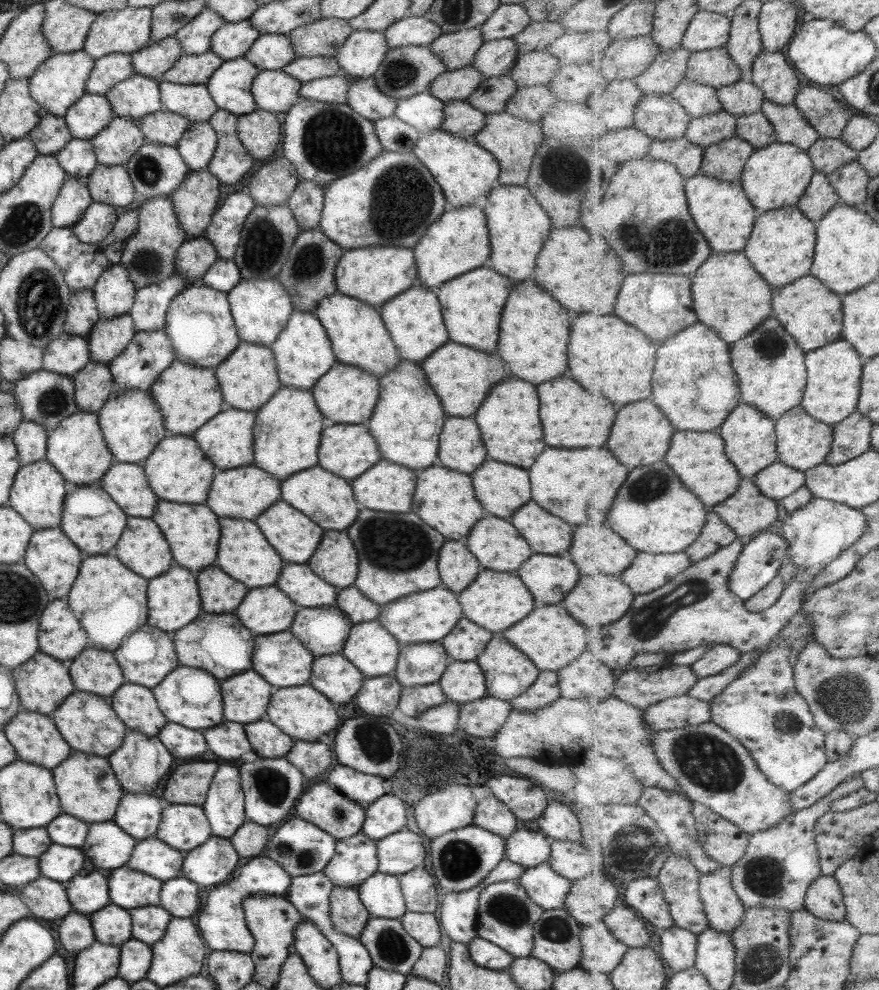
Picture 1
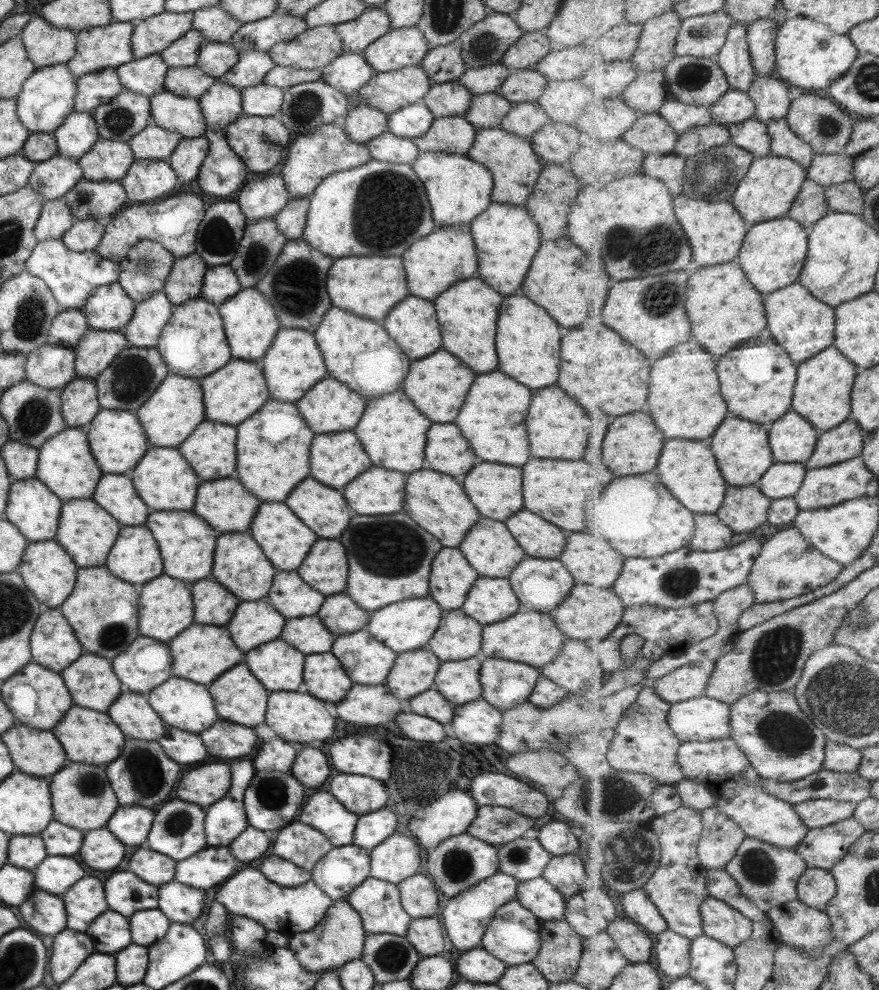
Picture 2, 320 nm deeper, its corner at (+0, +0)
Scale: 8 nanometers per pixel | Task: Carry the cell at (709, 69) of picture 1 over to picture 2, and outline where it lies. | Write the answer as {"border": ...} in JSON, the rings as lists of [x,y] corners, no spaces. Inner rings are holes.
{"border":[[[679,56],[663,71],[670,96],[685,104],[710,107],[731,90],[727,72],[716,57]]]}

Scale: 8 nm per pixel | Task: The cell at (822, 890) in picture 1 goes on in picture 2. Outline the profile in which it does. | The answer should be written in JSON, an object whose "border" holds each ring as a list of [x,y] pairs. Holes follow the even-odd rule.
{"border":[[[809,867],[801,876],[797,890],[801,902],[826,912],[837,894],[837,879],[830,871]]]}

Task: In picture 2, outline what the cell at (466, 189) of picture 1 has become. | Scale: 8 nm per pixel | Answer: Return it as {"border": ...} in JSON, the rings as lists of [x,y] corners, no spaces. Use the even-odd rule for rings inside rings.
{"border":[[[420,152],[410,168],[426,192],[435,229],[469,224],[490,203],[492,177],[481,164],[465,155],[449,152]]]}

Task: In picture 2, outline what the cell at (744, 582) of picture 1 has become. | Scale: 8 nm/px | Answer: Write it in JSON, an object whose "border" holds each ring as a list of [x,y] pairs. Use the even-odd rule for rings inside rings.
{"border":[[[753,539],[713,552],[693,550],[687,546],[659,558],[626,557],[625,572],[621,573],[612,590],[624,601],[625,609],[637,604],[679,609],[714,602],[722,593],[749,583],[763,545],[759,539]]]}

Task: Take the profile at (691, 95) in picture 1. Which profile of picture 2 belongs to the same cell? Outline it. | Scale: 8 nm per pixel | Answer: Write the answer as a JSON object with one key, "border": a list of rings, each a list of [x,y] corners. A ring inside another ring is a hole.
{"border":[[[670,96],[663,104],[660,113],[681,137],[689,130],[703,127],[713,122],[712,110],[704,105],[685,104]]]}

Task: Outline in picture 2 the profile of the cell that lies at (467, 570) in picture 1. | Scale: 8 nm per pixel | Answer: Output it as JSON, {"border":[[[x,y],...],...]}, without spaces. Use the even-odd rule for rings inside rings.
{"border":[[[441,548],[431,562],[428,597],[439,604],[442,612],[460,609],[477,577],[459,550]]]}

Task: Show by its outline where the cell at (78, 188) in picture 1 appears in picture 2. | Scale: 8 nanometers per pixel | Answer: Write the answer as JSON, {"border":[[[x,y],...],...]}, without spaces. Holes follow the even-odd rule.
{"border":[[[62,198],[43,201],[33,235],[38,242],[61,239],[73,222],[74,218]]]}

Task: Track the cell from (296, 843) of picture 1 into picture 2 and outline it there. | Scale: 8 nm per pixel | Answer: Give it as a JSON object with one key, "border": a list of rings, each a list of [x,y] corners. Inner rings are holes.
{"border":[[[294,819],[280,829],[270,847],[272,856],[310,872],[333,846],[318,830]]]}

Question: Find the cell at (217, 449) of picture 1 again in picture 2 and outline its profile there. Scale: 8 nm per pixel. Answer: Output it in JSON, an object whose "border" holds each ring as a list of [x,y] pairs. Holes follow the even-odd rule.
{"border":[[[212,420],[200,422],[193,432],[178,446],[178,451],[186,463],[199,476],[200,481],[217,480],[233,476],[236,465],[236,427]]]}

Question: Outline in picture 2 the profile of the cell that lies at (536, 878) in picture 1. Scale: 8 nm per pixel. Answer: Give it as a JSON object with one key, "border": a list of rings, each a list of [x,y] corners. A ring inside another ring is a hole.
{"border":[[[542,877],[517,883],[515,899],[538,920],[564,920],[566,901]]]}

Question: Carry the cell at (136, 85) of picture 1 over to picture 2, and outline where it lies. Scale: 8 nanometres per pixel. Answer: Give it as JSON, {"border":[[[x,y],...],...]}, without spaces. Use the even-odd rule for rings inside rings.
{"border":[[[123,89],[109,103],[101,104],[97,109],[94,109],[91,113],[91,119],[93,119],[95,127],[97,127],[98,139],[123,141],[126,144],[150,123],[149,98]]]}

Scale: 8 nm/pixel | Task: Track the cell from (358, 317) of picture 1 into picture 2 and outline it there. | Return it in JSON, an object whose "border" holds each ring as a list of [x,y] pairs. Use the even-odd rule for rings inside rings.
{"border":[[[331,307],[312,335],[326,368],[325,376],[340,381],[367,401],[395,392],[402,386],[410,360],[380,323]]]}

